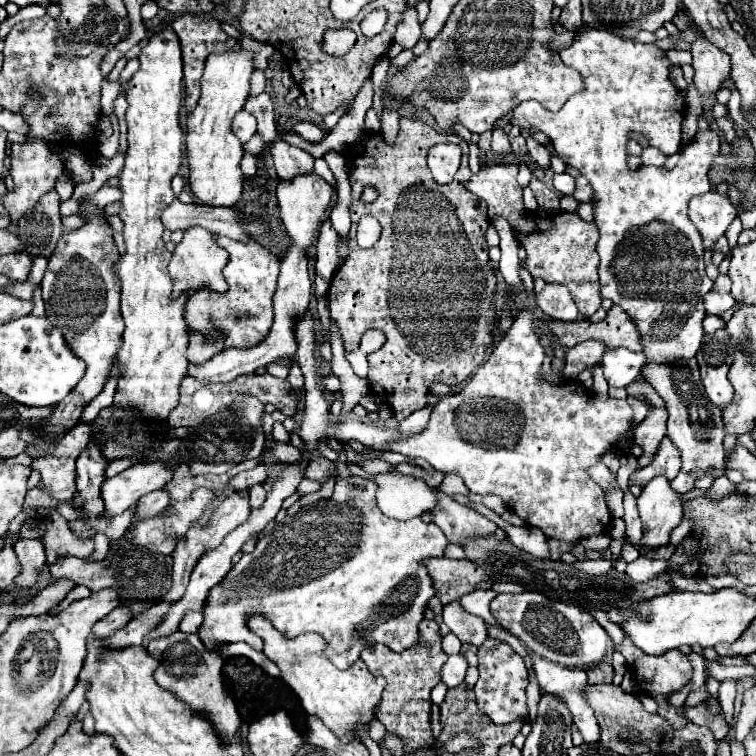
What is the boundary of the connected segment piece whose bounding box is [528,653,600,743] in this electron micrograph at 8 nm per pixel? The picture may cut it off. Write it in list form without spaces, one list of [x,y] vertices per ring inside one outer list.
[[[528,653],[532,659],[532,667],[538,679],[540,689],[552,695],[560,695],[568,709],[574,715],[574,723],[578,731],[582,733],[586,743],[596,743],[600,737],[600,729],[594,717],[594,711],[586,699],[586,687],[588,687],[588,677],[584,669],[566,669],[558,663],[542,661],[540,655]]]

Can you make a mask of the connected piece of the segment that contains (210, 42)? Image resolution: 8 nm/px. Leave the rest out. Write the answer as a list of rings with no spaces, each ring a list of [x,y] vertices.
[[[200,13],[200,15],[180,15],[174,21],[168,23],[174,33],[180,39],[180,47],[182,47],[182,61],[184,61],[184,83],[186,83],[186,109],[188,113],[194,109],[196,101],[200,99],[200,79],[202,79],[202,69],[204,69],[204,61],[210,53],[220,53],[226,51],[230,47],[236,47],[238,41],[228,37],[222,29],[220,29],[220,21],[214,19],[210,13]]]

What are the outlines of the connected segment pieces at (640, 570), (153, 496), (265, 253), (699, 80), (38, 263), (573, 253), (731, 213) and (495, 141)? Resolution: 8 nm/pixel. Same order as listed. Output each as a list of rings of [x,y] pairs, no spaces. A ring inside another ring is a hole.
[[[638,557],[636,561],[632,561],[626,569],[626,573],[642,583],[642,581],[650,581],[650,579],[656,579],[660,573],[666,571],[666,561],[652,561],[652,559],[646,559],[646,557]]]
[[[154,491],[154,493],[148,493],[144,495],[140,501],[138,501],[138,507],[136,507],[136,513],[134,513],[134,519],[132,519],[132,525],[130,529],[140,523],[140,521],[146,521],[146,519],[154,519],[154,517],[160,517],[164,513],[164,509],[168,507],[168,493],[166,491]]]
[[[214,235],[216,243],[228,251],[228,263],[222,269],[224,279],[228,283],[226,293],[210,291],[210,289],[196,289],[192,297],[188,297],[184,307],[184,321],[188,331],[202,333],[206,337],[224,335],[222,349],[250,349],[256,347],[272,329],[274,309],[272,309],[272,295],[276,291],[278,279],[278,257],[274,257],[266,247],[258,241],[234,241],[224,235]]]
[[[696,31],[696,39],[692,41],[692,67],[694,67],[694,85],[700,93],[716,93],[720,81],[730,75],[730,57],[712,45],[702,31]]]
[[[36,257],[32,261],[32,269],[30,269],[30,275],[28,275],[28,281],[30,283],[40,283],[42,277],[44,277],[44,271],[46,271],[46,259],[44,257]]]
[[[492,163],[482,165],[476,175],[466,183],[466,189],[488,205],[488,217],[494,221],[496,217],[504,217],[510,227],[514,229],[514,235],[518,237],[518,243],[526,249],[528,257],[524,261],[524,269],[532,273],[534,279],[544,279],[550,283],[566,285],[572,296],[579,313],[584,318],[589,318],[600,307],[600,285],[598,285],[598,253],[596,253],[596,241],[598,241],[598,229],[594,223],[582,221],[576,213],[554,213],[554,215],[538,215],[532,211],[526,211],[522,205],[522,193],[520,185],[516,181],[518,165],[516,163]]]
[[[708,191],[690,199],[690,221],[702,235],[704,249],[712,251],[714,243],[724,235],[728,225],[736,219],[736,207],[728,195],[718,191]]]
[[[494,129],[494,137],[492,137],[492,151],[494,151],[494,155],[508,155],[508,153],[510,153],[508,135],[504,133],[504,129]]]

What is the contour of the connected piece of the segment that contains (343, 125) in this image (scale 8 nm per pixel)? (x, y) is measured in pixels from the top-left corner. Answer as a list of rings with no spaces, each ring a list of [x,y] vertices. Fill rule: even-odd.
[[[372,81],[364,83],[364,87],[360,89],[360,93],[354,99],[354,109],[350,113],[342,115],[340,121],[338,121],[338,125],[320,143],[308,143],[302,137],[292,135],[292,133],[286,135],[284,139],[290,145],[296,145],[296,147],[300,147],[304,151],[310,151],[310,155],[314,155],[314,157],[322,157],[328,151],[344,153],[366,131],[366,127],[364,127],[364,115],[366,115],[368,107],[372,107]]]

